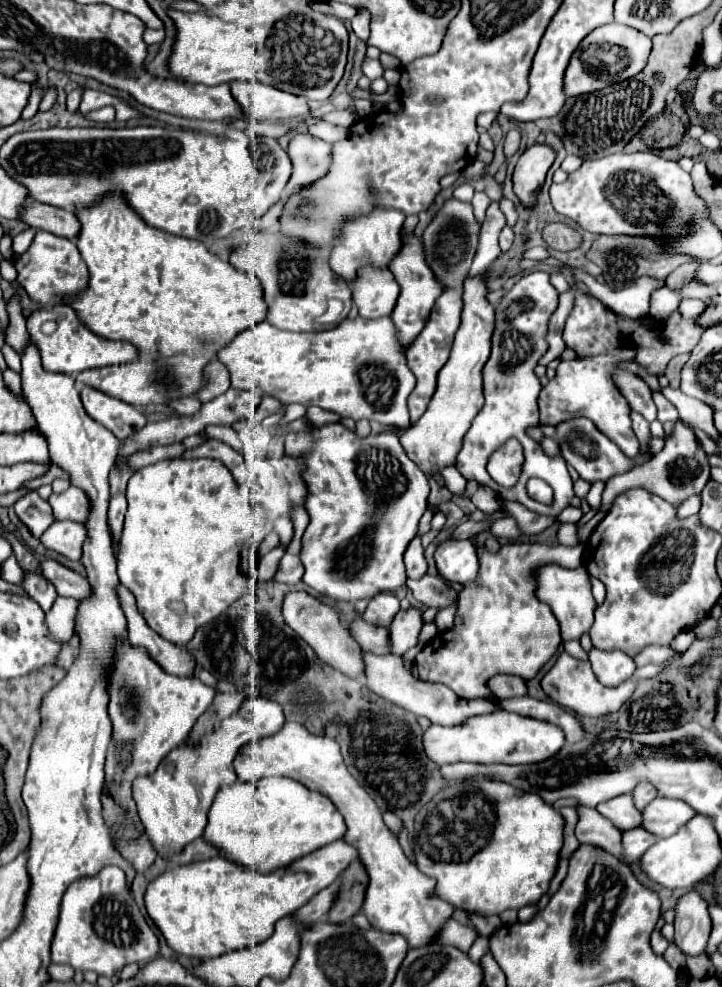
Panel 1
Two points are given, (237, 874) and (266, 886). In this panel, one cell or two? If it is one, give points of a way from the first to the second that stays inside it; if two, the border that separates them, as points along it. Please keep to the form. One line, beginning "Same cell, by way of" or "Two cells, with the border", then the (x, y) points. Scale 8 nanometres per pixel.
Same cell, by way of (251, 881)

